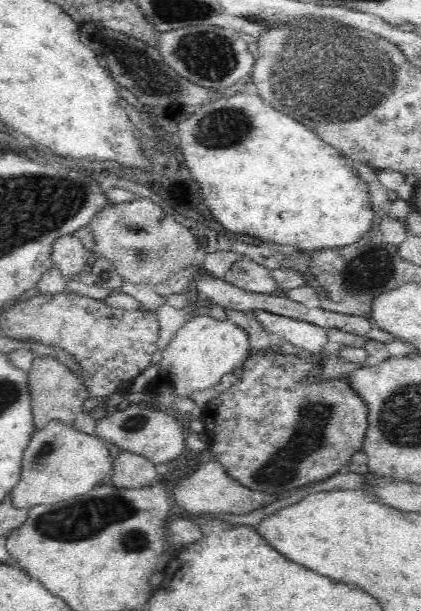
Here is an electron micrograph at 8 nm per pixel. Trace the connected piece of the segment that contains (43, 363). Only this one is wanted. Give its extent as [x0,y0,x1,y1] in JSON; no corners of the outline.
[28,355,90,429]

